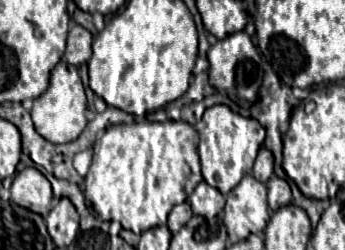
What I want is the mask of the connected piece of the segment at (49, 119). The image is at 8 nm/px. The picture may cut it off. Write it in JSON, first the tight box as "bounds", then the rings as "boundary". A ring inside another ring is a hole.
{"bounds":[30,60,88,144],"boundary":[[[60,60],[54,66],[54,70],[50,72],[48,90],[42,96],[34,98],[34,106],[32,106],[30,114],[32,114],[36,132],[54,144],[66,144],[80,136],[80,132],[86,128],[88,120],[86,120],[86,92],[84,92],[76,66],[70,66],[64,60]]]}

